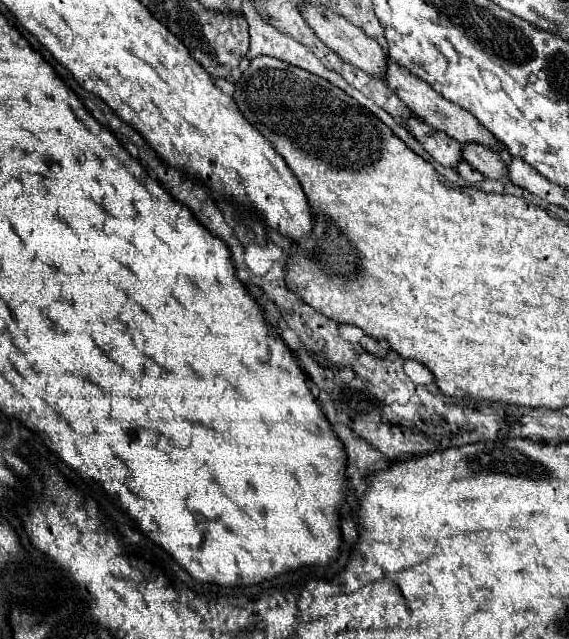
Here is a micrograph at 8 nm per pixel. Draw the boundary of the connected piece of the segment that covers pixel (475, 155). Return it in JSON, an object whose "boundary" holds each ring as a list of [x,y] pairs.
{"boundary":[[[466,142],[462,146],[464,146],[464,160],[470,166],[474,166],[486,178],[492,178],[498,182],[508,182],[504,158],[496,150],[486,148],[482,144],[476,144],[476,142]]]}

